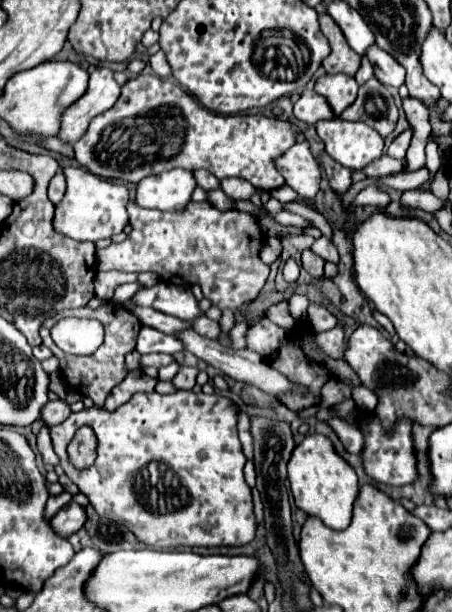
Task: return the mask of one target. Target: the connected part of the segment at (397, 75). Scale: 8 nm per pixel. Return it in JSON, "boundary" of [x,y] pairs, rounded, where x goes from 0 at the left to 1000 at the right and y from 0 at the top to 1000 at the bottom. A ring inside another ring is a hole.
{"boundary":[[[823,72],[823,78],[814,78],[814,85],[805,88],[823,108],[827,108],[827,124],[854,137],[854,141],[872,141],[885,144],[894,137],[894,111],[845,78],[836,78],[832,72]]]}

